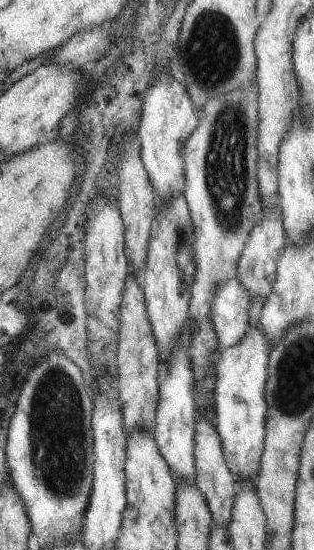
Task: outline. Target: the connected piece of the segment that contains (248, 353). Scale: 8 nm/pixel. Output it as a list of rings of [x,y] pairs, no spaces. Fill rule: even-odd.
[[[258,298],[250,299],[248,322],[250,329],[236,343],[219,352],[214,364],[215,387],[213,394],[214,426],[227,469],[234,481],[253,480],[257,477],[264,442],[266,403],[264,385],[267,377],[270,345],[259,331],[256,321],[262,308]]]

